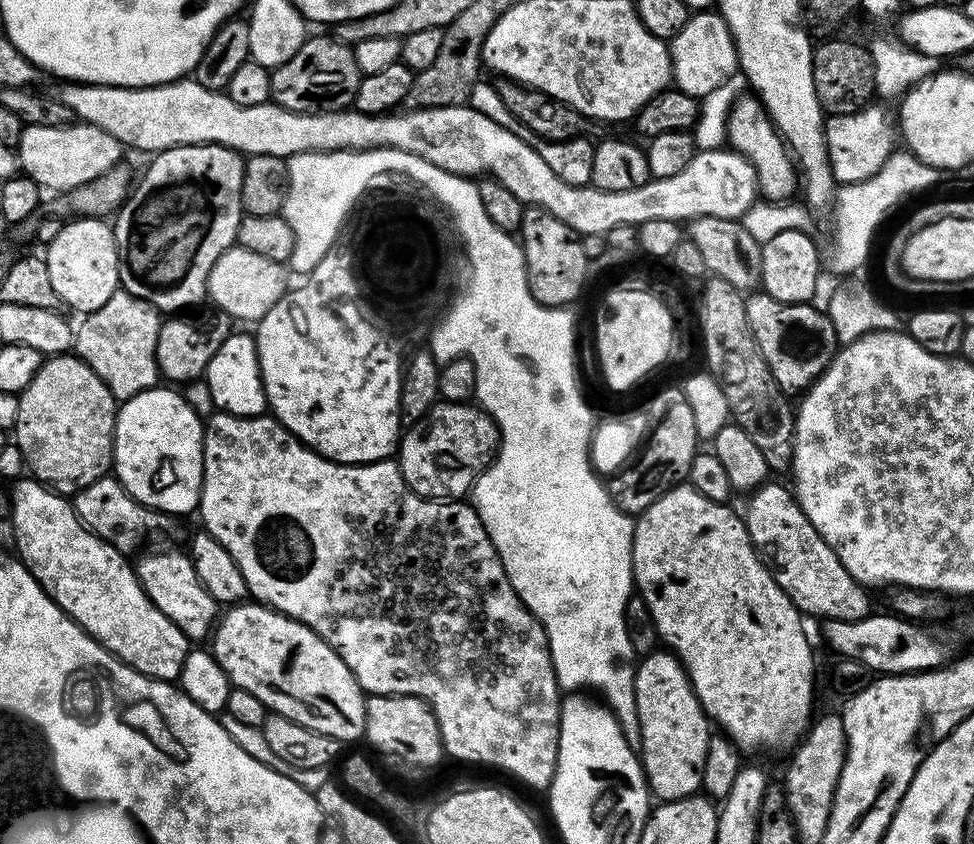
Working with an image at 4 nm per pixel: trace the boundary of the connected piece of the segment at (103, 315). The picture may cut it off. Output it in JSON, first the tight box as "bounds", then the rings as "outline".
{"bounds":[74,290,162,402],"outline":[[[117,290],[98,306],[98,310],[87,313],[74,332],[74,352],[110,390],[118,402],[134,398],[146,390],[157,387],[161,379],[156,361],[158,330],[162,323],[161,313],[153,304],[134,294]]]}

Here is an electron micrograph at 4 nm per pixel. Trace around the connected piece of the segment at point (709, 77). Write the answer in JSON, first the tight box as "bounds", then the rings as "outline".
{"bounds":[670,10,738,98],"outline":[[[700,10],[682,26],[677,36],[670,41],[672,57],[672,80],[681,92],[704,98],[738,70],[736,43],[724,17],[712,10]]]}

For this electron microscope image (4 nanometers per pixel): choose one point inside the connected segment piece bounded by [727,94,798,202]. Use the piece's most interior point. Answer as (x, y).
(777, 177)

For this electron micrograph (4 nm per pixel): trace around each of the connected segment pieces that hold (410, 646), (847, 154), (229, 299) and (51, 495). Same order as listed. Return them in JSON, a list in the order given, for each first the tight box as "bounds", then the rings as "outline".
[{"bounds":[198,411,554,753],"outline":[[[217,411],[216,416],[207,417],[206,427],[204,430],[204,485],[200,491],[200,507],[198,516],[204,519],[203,527],[213,536],[219,544],[226,546],[226,550],[234,558],[234,562],[242,570],[242,574],[248,583],[248,591],[259,603],[275,608],[283,616],[289,616],[291,620],[302,622],[310,630],[314,630],[322,637],[325,642],[333,648],[335,652],[342,658],[342,662],[346,662],[346,666],[354,674],[354,678],[364,689],[365,693],[374,696],[416,696],[419,700],[429,705],[432,712],[436,715],[436,721],[440,727],[440,737],[444,743],[444,751],[448,753],[452,749],[452,730],[448,728],[446,722],[450,722],[450,718],[456,720],[456,712],[458,708],[462,708],[462,704],[466,704],[466,700],[476,700],[476,698],[486,698],[490,694],[490,686],[492,680],[488,678],[488,672],[546,672],[546,670],[554,670],[552,659],[550,658],[550,650],[548,649],[548,639],[544,633],[544,627],[540,621],[536,619],[536,615],[530,611],[527,606],[520,601],[520,595],[514,590],[514,586],[510,586],[510,578],[506,574],[506,570],[502,566],[500,556],[496,553],[494,542],[488,536],[488,531],[480,516],[476,512],[475,507],[471,503],[461,502],[460,500],[429,500],[426,496],[420,496],[408,487],[404,480],[404,475],[400,473],[400,465],[395,459],[375,460],[373,464],[339,464],[336,460],[329,460],[326,456],[321,456],[315,452],[313,448],[303,444],[301,440],[296,439],[291,432],[287,432],[279,420],[271,415],[262,416],[231,416],[228,412]]]},{"bounds":[824,107,893,185],"outline":[[[865,107],[851,116],[829,115],[824,121],[824,137],[828,143],[828,163],[832,165],[832,174],[837,185],[856,184],[859,180],[869,180],[878,171],[893,151],[892,128],[880,108]]]},{"bounds":[207,246,290,322],"outline":[[[233,246],[223,252],[210,270],[207,299],[213,300],[226,315],[236,320],[259,322],[268,313],[270,306],[277,304],[289,291],[290,283],[284,277],[284,271],[285,265],[270,262],[270,258],[262,258],[262,254]]]},{"bounds":[10,478,190,682],"outline":[[[20,478],[11,485],[10,495],[12,497],[12,514],[10,517],[10,525],[16,531],[16,548],[18,559],[21,564],[27,568],[29,574],[37,580],[44,589],[44,593],[58,605],[62,611],[80,625],[92,639],[97,640],[105,648],[106,651],[112,653],[116,659],[121,660],[123,664],[128,664],[135,672],[141,672],[144,676],[149,676],[152,680],[166,680],[176,682],[180,679],[180,671],[184,665],[184,660],[188,657],[190,651],[190,641],[187,636],[182,634],[182,630],[178,630],[178,626],[174,626],[174,622],[170,622],[170,618],[166,618],[166,614],[162,614],[162,610],[158,610],[158,606],[154,606],[154,602],[150,602],[150,598],[146,594],[146,590],[140,584],[140,579],[136,577],[135,567],[130,563],[129,557],[125,553],[119,552],[114,546],[104,543],[100,537],[96,536],[88,527],[76,516],[76,509],[65,497],[55,493],[51,488],[40,483],[35,478]]]}]

